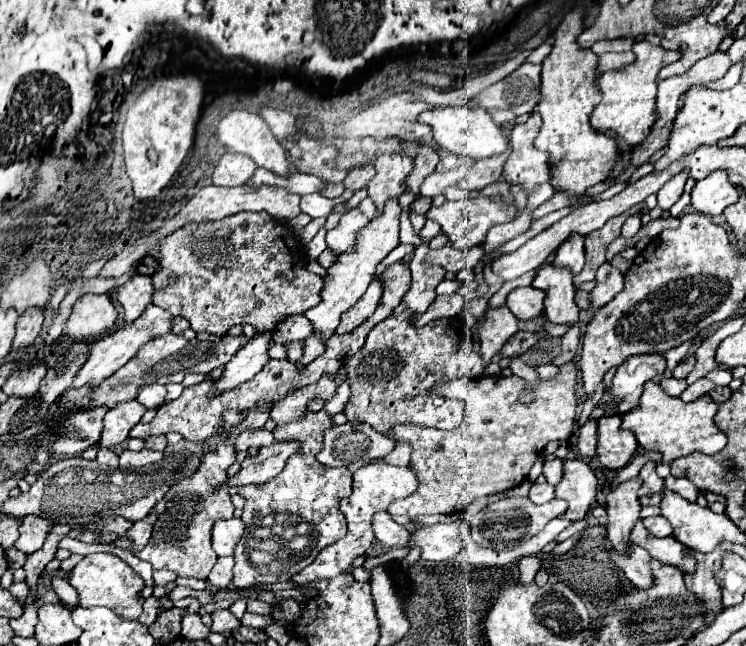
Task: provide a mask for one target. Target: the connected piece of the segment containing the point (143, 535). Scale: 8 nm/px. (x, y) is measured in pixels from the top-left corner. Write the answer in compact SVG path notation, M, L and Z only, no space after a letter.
M149 513L147 517L143 517L139 521L133 521L133 525L127 531L127 537L131 537L131 543L133 543L131 553L137 553L147 545L155 521L157 521L157 513Z

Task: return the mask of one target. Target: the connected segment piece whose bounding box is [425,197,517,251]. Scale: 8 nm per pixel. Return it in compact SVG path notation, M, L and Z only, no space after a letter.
M475 197L475 199L461 199L461 201L445 201L441 207L431 207L425 217L433 219L441 227L441 231L447 235L453 247L461 251L469 251L485 243L487 231L493 225L513 221L515 215L517 215L517 203L505 205L503 201L495 201L491 197Z

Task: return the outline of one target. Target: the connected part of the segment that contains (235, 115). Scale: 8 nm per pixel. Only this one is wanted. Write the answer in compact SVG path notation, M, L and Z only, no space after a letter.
M235 109L231 113L227 113L217 127L217 137L221 139L221 143L229 149L229 151L237 151L243 153L247 157L251 157L259 167L265 167L277 175L287 175L289 173L289 161L287 161L287 153L281 147L281 143L273 137L269 125L265 125L263 117L257 113L249 113L245 109Z

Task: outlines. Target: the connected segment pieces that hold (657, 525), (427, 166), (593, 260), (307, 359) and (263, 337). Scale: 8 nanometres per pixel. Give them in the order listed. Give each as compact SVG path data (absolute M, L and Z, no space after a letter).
M661 515L643 519L643 525L645 525L645 529L647 529L653 537L669 537L669 535L673 533L673 529L671 529L669 521L667 521L667 519L663 519Z
M421 145L419 153L415 157L415 169L411 171L409 179L407 179L407 191L411 193L419 193L419 185L423 183L423 179L427 175L431 175L435 171L439 163L439 155L435 149L431 149L429 145Z
M645 203L635 205L631 211L627 211L627 213L619 215L619 217L609 219L601 229L597 229L597 231L593 231L593 233L589 233L586 236L586 264L581 273L573 279L573 281L575 281L575 287L577 287L579 283L583 283L583 281L591 281L591 279L595 279L597 269L600 265L605 263L605 251L607 251L607 245L609 245L613 239L617 239L617 237L619 237L623 221L625 221L629 215L639 213L639 209L643 209L643 207L645 207Z
M315 335L315 337L309 337L309 341L303 343L303 357L297 361L297 367L305 367L305 365L309 365L315 357L319 357L319 355L323 353L325 343L319 343L317 339L319 339L319 337Z
M261 333L253 341L249 341L229 363L223 365L223 373L215 379L215 389L213 393L209 393L209 397L217 397L229 389L235 389L243 381L249 381L253 375L257 375L269 361L267 349L271 347L271 343L271 333Z

